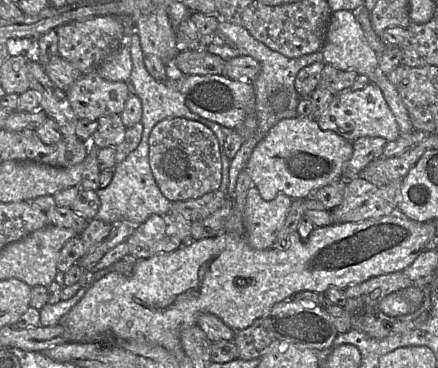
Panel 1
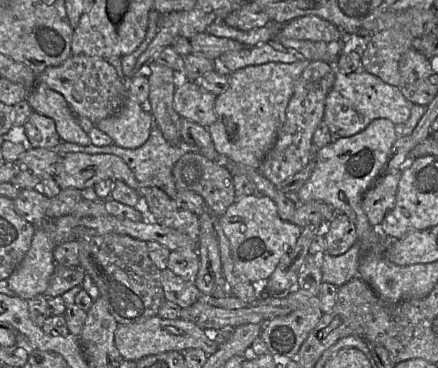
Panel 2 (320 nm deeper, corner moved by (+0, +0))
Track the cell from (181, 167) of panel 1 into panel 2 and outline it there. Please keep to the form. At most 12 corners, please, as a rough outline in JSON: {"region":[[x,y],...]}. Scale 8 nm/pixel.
{"region":[[197,152],[172,168],[216,217],[235,201],[228,169]]}

